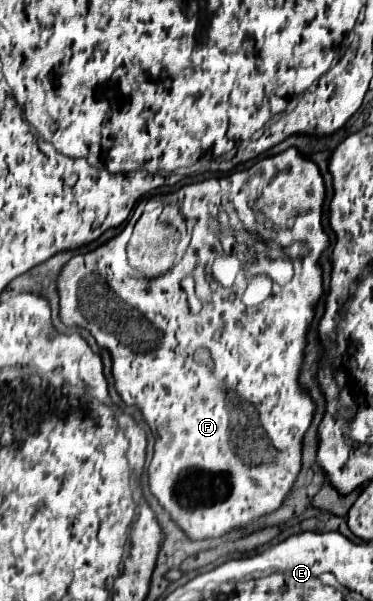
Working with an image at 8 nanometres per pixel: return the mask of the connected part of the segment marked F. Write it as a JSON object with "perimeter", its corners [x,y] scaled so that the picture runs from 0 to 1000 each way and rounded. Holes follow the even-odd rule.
{"perimeter":[[[777,248],[705,263],[665,283],[627,285],[611,290],[609,296],[563,296],[531,303],[547,308],[558,304],[563,328],[531,328],[525,338],[515,338],[520,331],[509,328],[509,314],[525,314],[525,304],[496,308],[477,318],[477,341],[493,341],[499,334],[499,341],[525,341],[525,351],[563,354],[563,361],[552,364],[552,378],[568,391],[568,416],[595,409],[590,396],[560,379],[560,364],[582,359],[587,348],[614,336],[627,338],[627,349],[654,379],[692,393],[700,391],[708,401],[729,401],[751,409],[783,408],[788,401],[815,404],[804,421],[783,431],[783,468],[761,474],[756,484],[735,484],[718,501],[686,511],[686,517],[654,511],[654,504],[643,501],[638,507],[601,498],[584,501],[584,491],[563,481],[558,468],[547,464],[547,456],[566,454],[566,439],[576,431],[566,418],[558,424],[563,431],[552,431],[552,438],[515,438],[531,444],[504,448],[493,438],[477,438],[445,458],[429,458],[418,464],[375,458],[375,451],[349,444],[338,431],[338,408],[354,391],[354,371],[343,371],[322,391],[268,408],[263,414],[231,424],[193,428],[155,461],[166,534],[177,541],[209,541],[220,547],[236,547],[263,567],[263,574],[295,584],[306,601],[300,617],[311,631],[311,647],[327,667],[338,674],[365,674],[381,684],[391,704],[402,707],[418,727],[413,760],[397,777],[402,817],[483,874],[483,880],[493,880],[493,887],[504,887],[504,894],[515,894],[520,900],[590,894],[617,880],[654,877],[665,874],[665,867],[729,854],[729,847],[751,844],[751,834],[761,834],[772,814],[783,810],[783,800],[804,787],[804,734],[820,714],[831,710],[842,671],[826,661],[826,654],[799,651],[799,617],[810,607],[810,584],[820,577],[820,551],[842,527],[842,504],[863,491],[863,481],[842,481],[842,454],[863,464],[853,431],[858,421],[879,411],[879,391],[863,381],[863,291],[847,271],[815,265],[810,258],[799,265],[788,255],[794,251]],[[678,306],[702,306],[697,321],[681,316]],[[692,351],[708,358],[708,364],[718,364],[735,374],[740,384],[705,378],[710,374],[697,371],[702,366],[694,366]],[[772,364],[804,364],[804,378],[767,378]],[[499,458],[531,464],[525,491],[542,501],[558,501],[558,507],[568,507],[568,517],[584,521],[574,524],[579,531],[568,544],[558,544],[558,527],[547,527],[547,514],[536,514],[536,521],[509,521],[499,491],[483,478],[483,468]],[[536,587],[558,587],[563,597],[536,594]]]}

